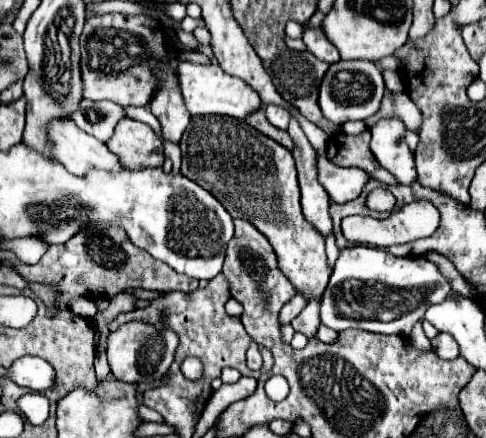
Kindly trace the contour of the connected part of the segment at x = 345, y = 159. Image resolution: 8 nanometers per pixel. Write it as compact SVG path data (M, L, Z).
M364 130L362 134L348 136L348 134L338 134L338 146L334 140L328 142L328 160L338 164L338 166L356 166L368 172L370 178L382 182L382 184L396 184L392 174L384 170L376 158L370 154L370 132Z

